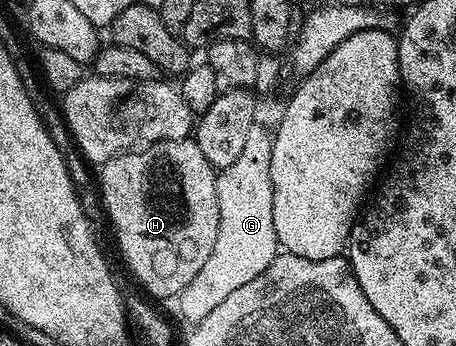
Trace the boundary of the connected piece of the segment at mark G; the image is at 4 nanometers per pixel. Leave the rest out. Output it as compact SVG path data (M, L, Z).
M263 124L252 126L238 160L234 160L234 164L230 164L230 168L217 173L218 240L214 240L214 252L210 252L206 264L202 264L198 276L194 276L194 280L190 280L190 284L186 284L186 288L178 295L180 314L188 321L188 324L206 320L206 316L210 316L210 312L214 312L214 308L218 308L218 304L222 304L222 300L226 300L226 296L231 296L235 290L242 288L242 284L254 280L254 276L262 276L262 272L266 272L266 268L270 268L270 264L277 256L278 243L274 232L274 188L270 180L273 137L273 131L269 127L267 130Z

